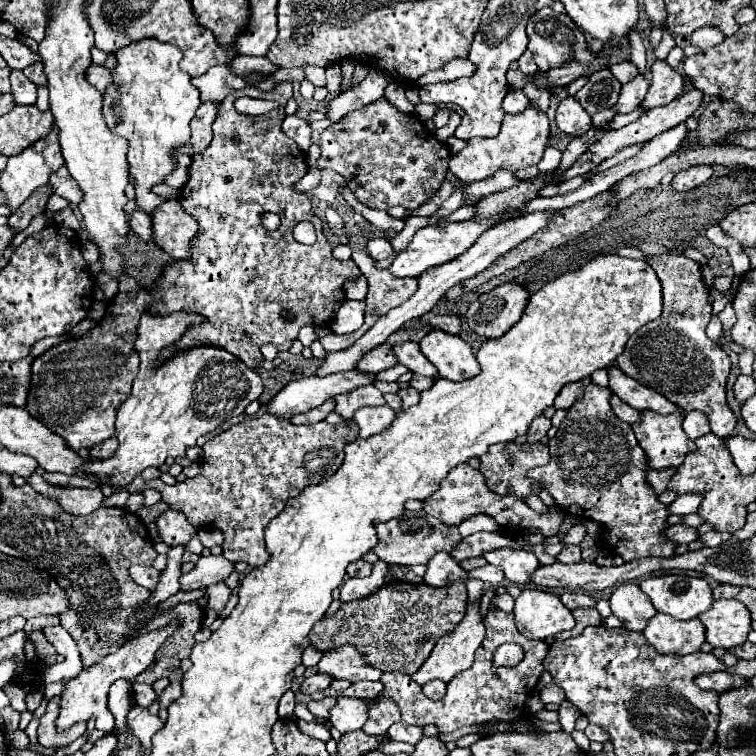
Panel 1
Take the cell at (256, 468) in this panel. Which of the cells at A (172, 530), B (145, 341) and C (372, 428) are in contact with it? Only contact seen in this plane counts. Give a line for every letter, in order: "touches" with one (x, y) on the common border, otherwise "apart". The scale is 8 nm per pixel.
A: touches (185, 516)
B: touches (132, 480)
C: touches (357, 426)

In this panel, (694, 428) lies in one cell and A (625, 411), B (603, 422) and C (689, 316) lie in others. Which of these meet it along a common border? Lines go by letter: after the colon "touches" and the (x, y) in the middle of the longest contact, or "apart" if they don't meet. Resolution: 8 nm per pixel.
A: apart
B: apart
C: touches (704, 413)

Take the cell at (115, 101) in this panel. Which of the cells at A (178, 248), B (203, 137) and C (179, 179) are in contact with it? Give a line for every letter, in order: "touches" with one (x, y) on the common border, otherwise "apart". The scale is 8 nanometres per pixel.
A: touches (156, 207)
B: touches (189, 130)
C: touches (168, 174)

